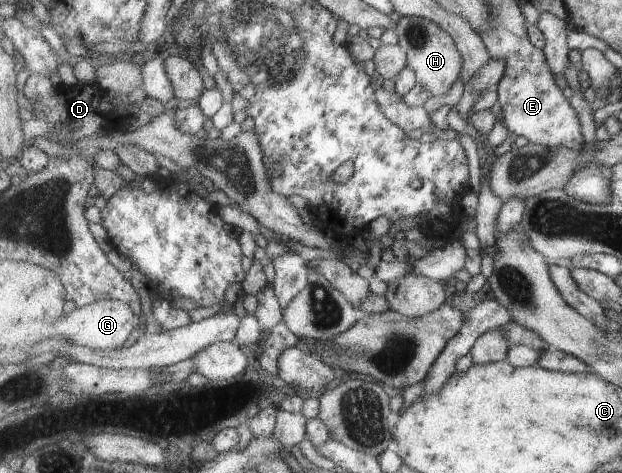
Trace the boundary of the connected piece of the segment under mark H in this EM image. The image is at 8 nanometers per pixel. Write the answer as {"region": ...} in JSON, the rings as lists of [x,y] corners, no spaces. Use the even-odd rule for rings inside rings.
{"region":[[[405,16],[399,19],[395,26],[395,33],[398,36],[399,46],[403,47],[405,54],[408,56],[408,67],[417,75],[417,82],[425,90],[429,90],[433,96],[444,96],[445,93],[455,84],[457,79],[461,79],[462,68],[464,65],[463,55],[457,46],[456,39],[437,22],[425,17]]]}

